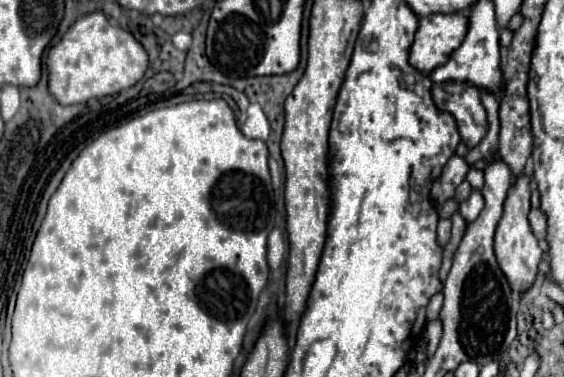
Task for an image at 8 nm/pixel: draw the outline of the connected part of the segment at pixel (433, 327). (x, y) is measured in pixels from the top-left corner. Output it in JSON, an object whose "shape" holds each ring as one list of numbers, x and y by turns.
{"shape":[[439,318,427,322,427,326,425,326,425,336,427,336,429,346,437,346,437,344,439,344,439,338,441,338,441,320,439,320]]}

